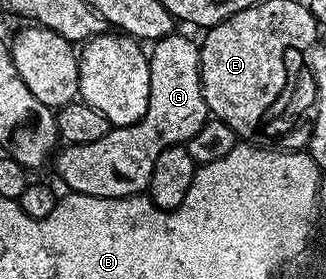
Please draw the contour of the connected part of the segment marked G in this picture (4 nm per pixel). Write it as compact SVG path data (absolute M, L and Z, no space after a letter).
M172 32L150 47L149 108L145 108L145 116L141 116L137 124L116 126L101 136L101 140L93 140L89 144L64 145L54 155L53 166L55 162L55 170L70 193L102 198L132 198L135 194L143 194L151 185L151 173L153 164L157 164L157 156L161 156L165 148L184 145L207 123L209 111L199 79L199 42L179 33Z

